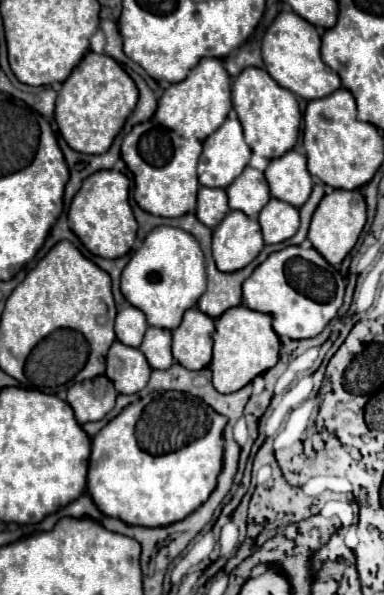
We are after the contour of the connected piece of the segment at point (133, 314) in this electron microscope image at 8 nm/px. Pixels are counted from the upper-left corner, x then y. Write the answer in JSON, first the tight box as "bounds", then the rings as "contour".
{"bounds":[115,307,147,347],"contour":[[[125,307],[117,313],[115,333],[117,333],[117,339],[121,343],[125,343],[129,347],[139,347],[145,331],[147,331],[147,321],[139,309]]]}

